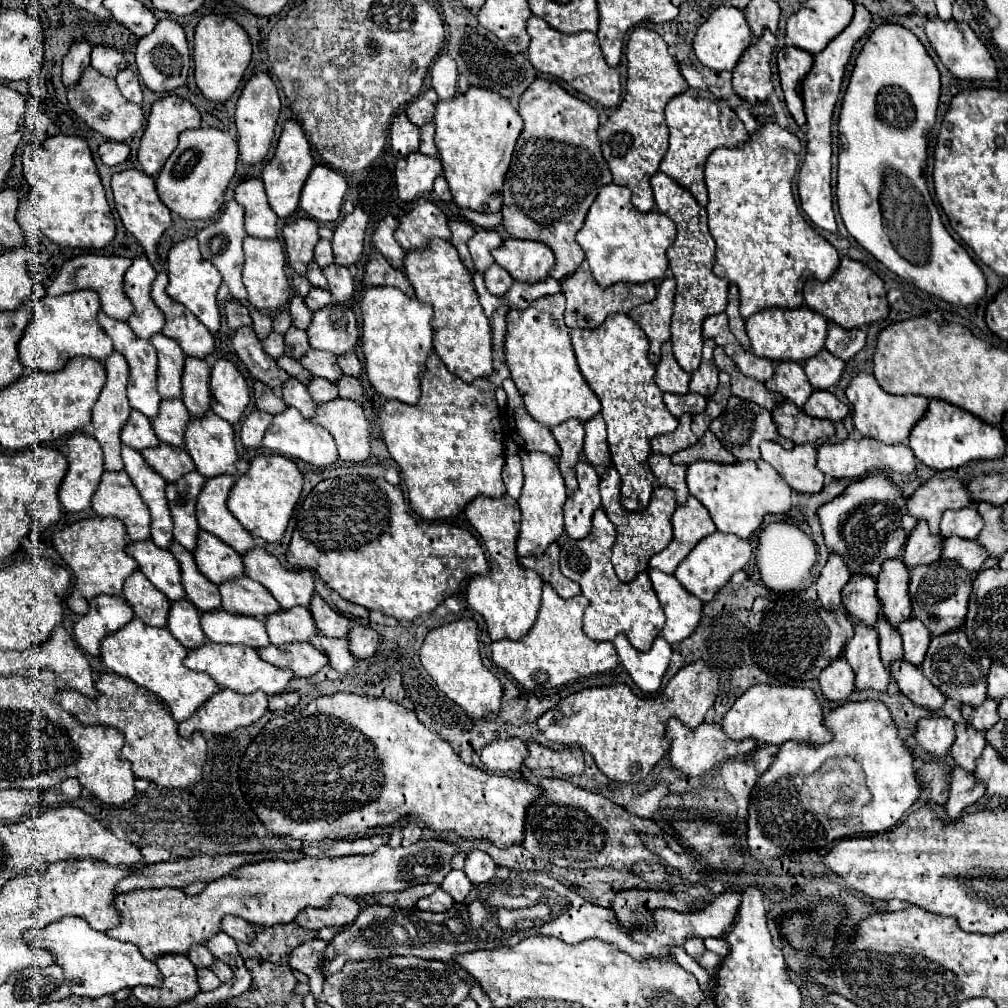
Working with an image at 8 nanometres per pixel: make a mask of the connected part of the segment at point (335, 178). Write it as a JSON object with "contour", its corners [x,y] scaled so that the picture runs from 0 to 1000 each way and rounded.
{"contour":[[[313,165],[299,190],[299,206],[314,220],[332,220],[338,212],[342,177],[326,165]]]}

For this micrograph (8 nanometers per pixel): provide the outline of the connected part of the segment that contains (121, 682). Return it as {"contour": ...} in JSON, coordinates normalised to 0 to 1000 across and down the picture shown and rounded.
{"contour":[[[102,669],[94,677],[100,687],[98,692],[90,694],[74,685],[63,685],[55,688],[55,694],[70,706],[82,720],[106,720],[116,722],[124,730],[124,740],[120,752],[132,758],[134,772],[144,772],[158,782],[191,782],[201,770],[201,758],[205,752],[205,736],[199,726],[184,734],[176,726],[176,716],[172,714],[166,700],[150,688],[146,683],[132,679],[130,675],[114,669]]]}

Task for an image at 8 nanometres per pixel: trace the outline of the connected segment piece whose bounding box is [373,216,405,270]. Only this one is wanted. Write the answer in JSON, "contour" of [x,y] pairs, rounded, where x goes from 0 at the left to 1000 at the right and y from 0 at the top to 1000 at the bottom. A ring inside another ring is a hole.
{"contour":[[[384,214],[382,218],[376,220],[376,226],[370,230],[370,242],[372,242],[372,246],[384,256],[384,260],[386,260],[390,266],[400,268],[402,250],[400,250],[400,246],[396,244],[396,240],[392,238],[392,228],[394,228],[394,226],[396,226],[396,218]]]}

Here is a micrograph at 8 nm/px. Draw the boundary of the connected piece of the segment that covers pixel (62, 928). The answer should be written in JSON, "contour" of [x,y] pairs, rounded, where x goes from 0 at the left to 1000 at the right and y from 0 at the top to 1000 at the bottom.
{"contour":[[[68,909],[51,917],[49,921],[31,923],[25,927],[25,933],[33,940],[43,940],[55,946],[57,956],[63,958],[66,974],[70,976],[70,984],[76,988],[100,990],[104,986],[114,986],[122,980],[134,978],[158,980],[162,976],[162,968],[156,956],[142,950],[134,937],[108,931],[104,925],[92,923],[82,911]]]}

